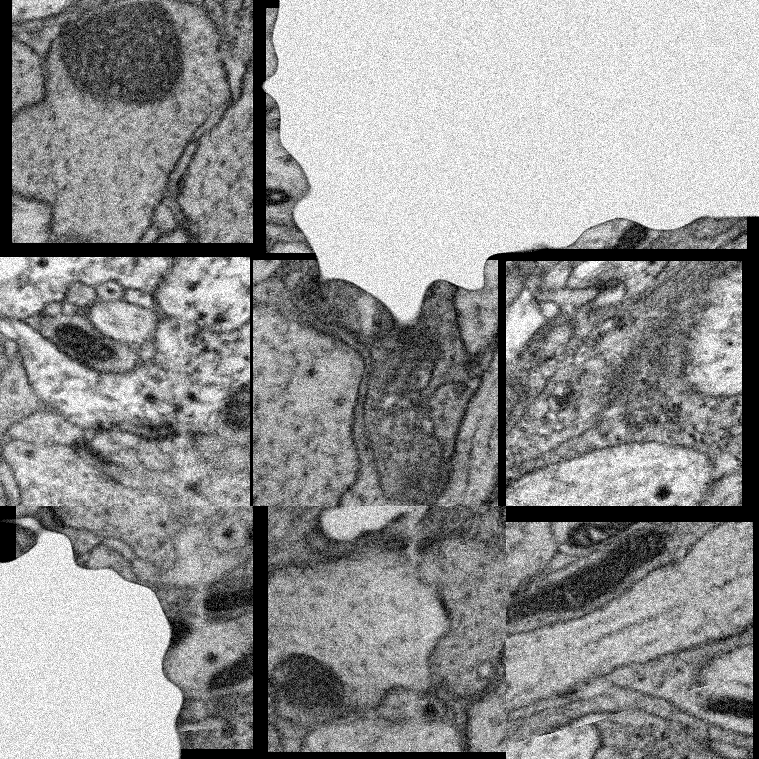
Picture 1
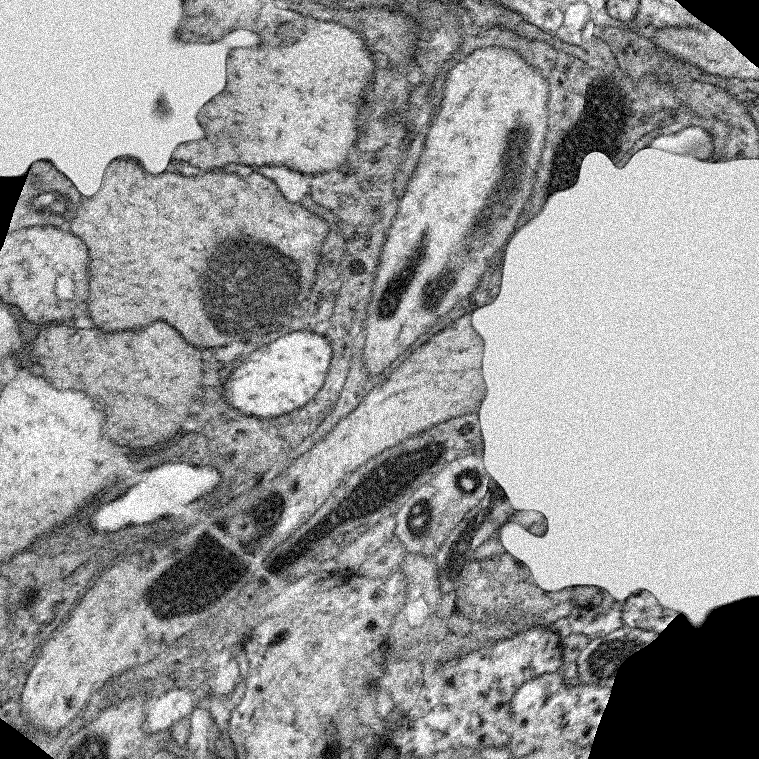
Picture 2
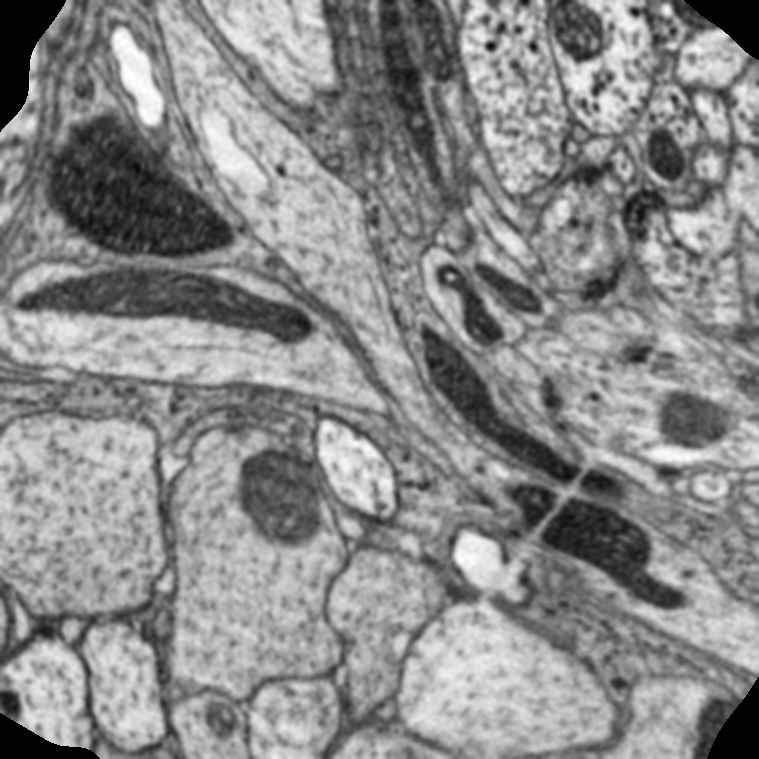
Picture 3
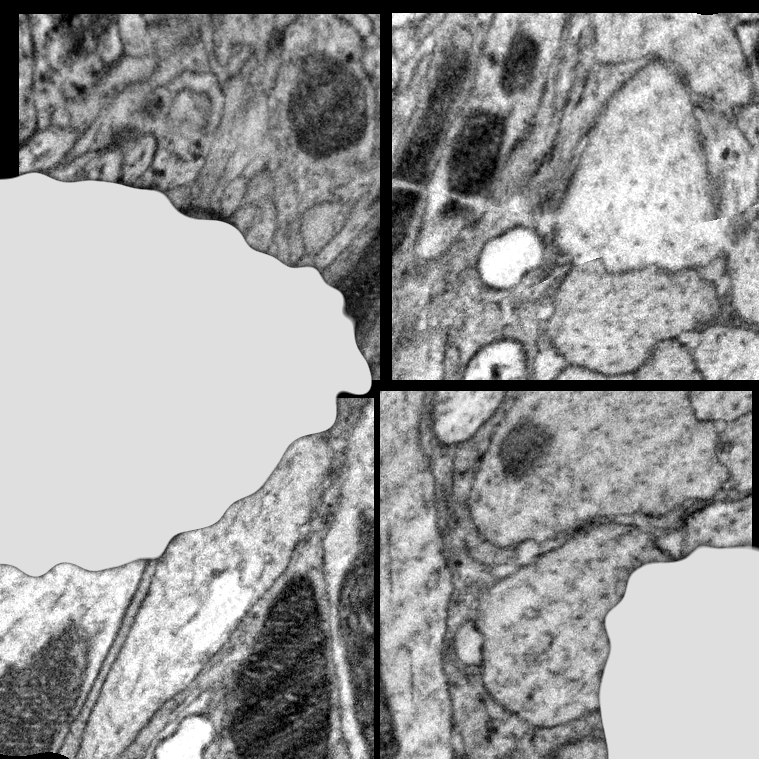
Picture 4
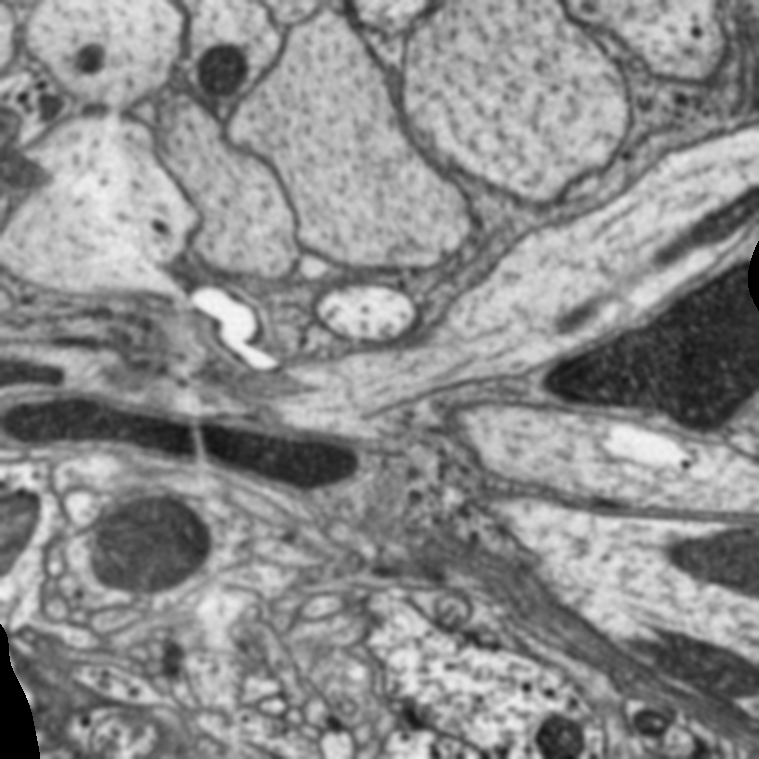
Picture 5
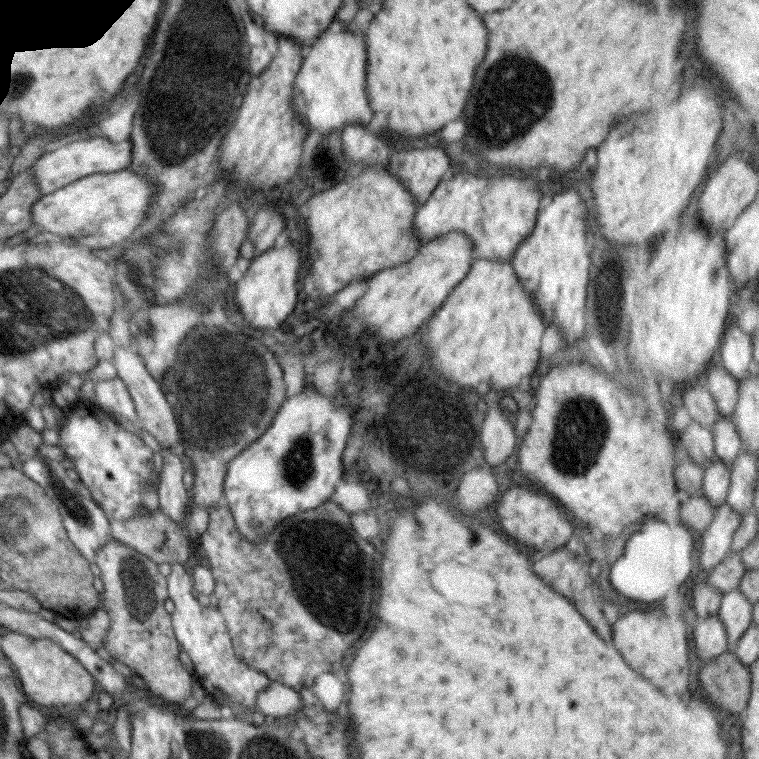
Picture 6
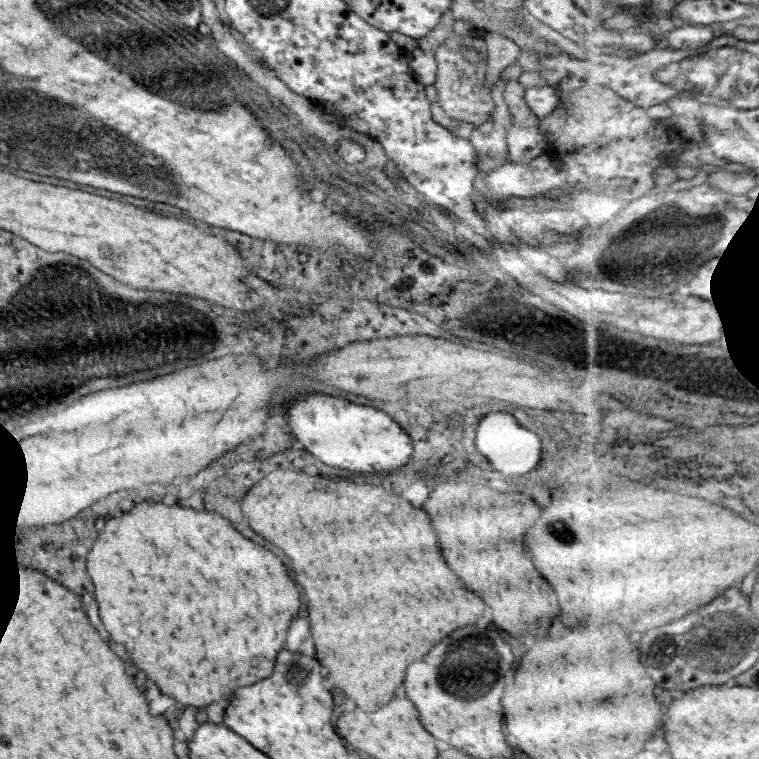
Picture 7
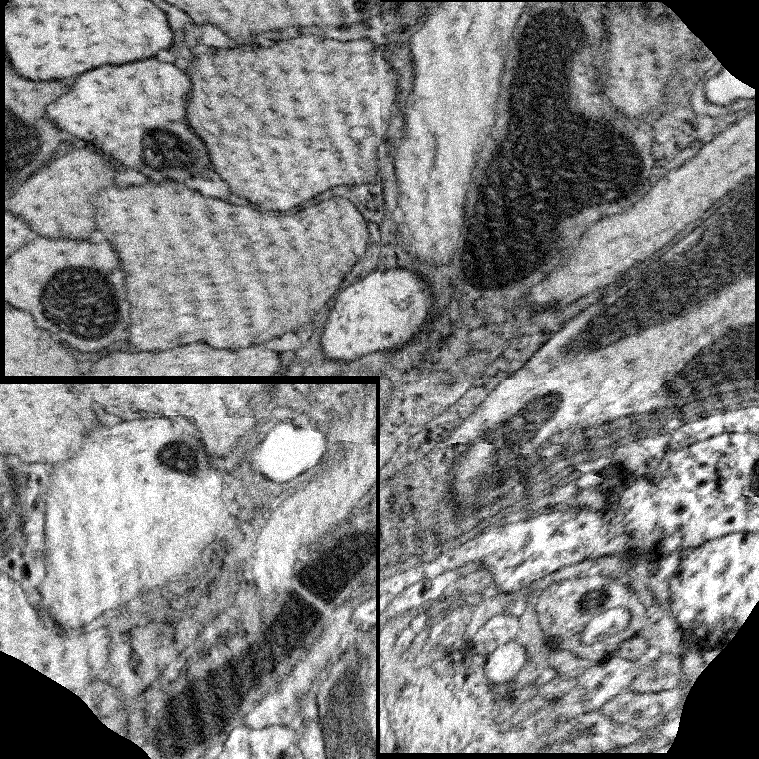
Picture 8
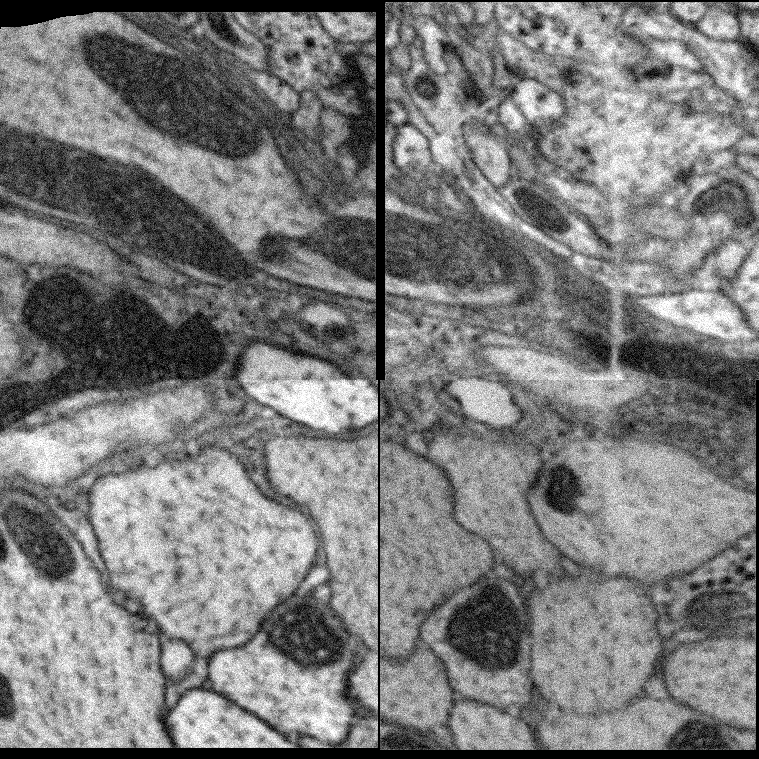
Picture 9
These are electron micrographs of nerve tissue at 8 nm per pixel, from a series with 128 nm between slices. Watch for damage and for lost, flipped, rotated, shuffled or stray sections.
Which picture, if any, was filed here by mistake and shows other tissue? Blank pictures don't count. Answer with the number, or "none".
6

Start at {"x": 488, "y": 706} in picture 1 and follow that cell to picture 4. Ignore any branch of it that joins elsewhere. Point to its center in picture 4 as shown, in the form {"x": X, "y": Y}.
{"x": 750, "y": 374}

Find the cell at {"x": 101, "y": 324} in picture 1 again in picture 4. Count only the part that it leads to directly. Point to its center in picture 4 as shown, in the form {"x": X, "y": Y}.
{"x": 138, "y": 39}

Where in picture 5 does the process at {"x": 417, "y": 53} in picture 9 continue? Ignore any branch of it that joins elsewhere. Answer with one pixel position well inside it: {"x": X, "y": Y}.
{"x": 340, "y": 677}

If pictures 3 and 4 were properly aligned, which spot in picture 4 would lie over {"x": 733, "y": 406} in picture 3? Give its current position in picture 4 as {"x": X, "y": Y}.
{"x": 305, "y": 70}

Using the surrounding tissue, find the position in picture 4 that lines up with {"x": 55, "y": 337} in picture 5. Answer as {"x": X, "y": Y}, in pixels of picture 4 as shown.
{"x": 540, "y": 92}

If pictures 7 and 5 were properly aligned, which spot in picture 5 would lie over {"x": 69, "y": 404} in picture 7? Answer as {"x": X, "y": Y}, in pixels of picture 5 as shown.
{"x": 667, "y": 297}

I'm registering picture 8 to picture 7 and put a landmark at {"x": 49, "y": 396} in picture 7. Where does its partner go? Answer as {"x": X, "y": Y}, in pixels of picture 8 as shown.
{"x": 521, "y": 88}

